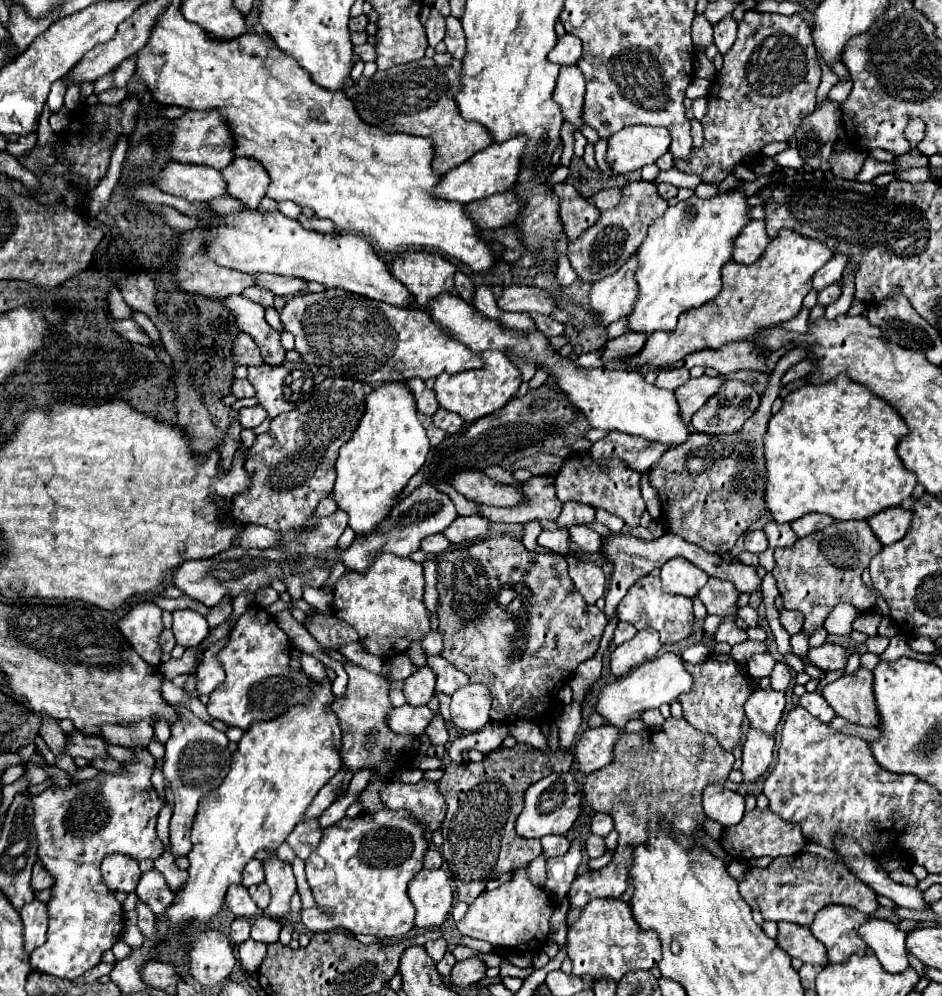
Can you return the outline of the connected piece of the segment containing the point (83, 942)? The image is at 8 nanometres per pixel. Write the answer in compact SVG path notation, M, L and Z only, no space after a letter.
M136 748L138 760L124 764L126 774L102 772L94 780L78 782L66 790L50 786L38 796L30 796L34 802L34 826L38 838L38 858L44 868L54 876L52 898L48 900L48 940L30 954L32 970L40 970L58 978L74 980L86 970L100 964L106 950L118 942L124 928L122 904L114 898L114 892L104 884L100 874L102 858L108 854L126 854L134 860L150 858L154 860L162 852L162 842L156 836L156 818L162 808L162 798L152 788L150 776L154 768L154 758L146 748Z

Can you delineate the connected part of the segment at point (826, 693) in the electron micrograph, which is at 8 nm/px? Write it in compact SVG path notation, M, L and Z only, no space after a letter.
M866 668L842 676L832 684L826 684L822 688L822 696L828 700L834 712L848 722L860 726L880 724L880 712L874 698L874 676Z

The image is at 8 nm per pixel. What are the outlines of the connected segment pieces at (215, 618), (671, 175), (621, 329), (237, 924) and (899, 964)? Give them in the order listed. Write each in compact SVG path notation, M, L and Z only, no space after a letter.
M218 604L218 606L212 608L212 612L210 612L210 616L206 620L208 620L210 628L214 628L214 626L222 624L230 614L232 614L232 604Z
M670 168L670 170L662 170L662 172L652 180L652 184L660 184L660 182L672 184L672 186L676 186L676 188L690 188L690 190L694 190L694 188L702 182L702 178L696 176L696 174L681 172L678 168Z
M620 318L608 326L608 338L616 338L628 332L628 318Z
M236 918L230 926L230 940L232 944L242 944L250 938L250 920L244 920L244 918Z
M872 918L860 928L860 936L876 952L876 958L888 972L900 974L910 968L904 946L906 932L898 930L898 926L894 926L892 922Z

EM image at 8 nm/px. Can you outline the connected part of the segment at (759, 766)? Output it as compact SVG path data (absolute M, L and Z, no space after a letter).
M748 730L744 746L742 746L742 768L744 774L742 782L756 782L770 766L772 762L772 750L774 750L774 738L764 736L762 732Z

